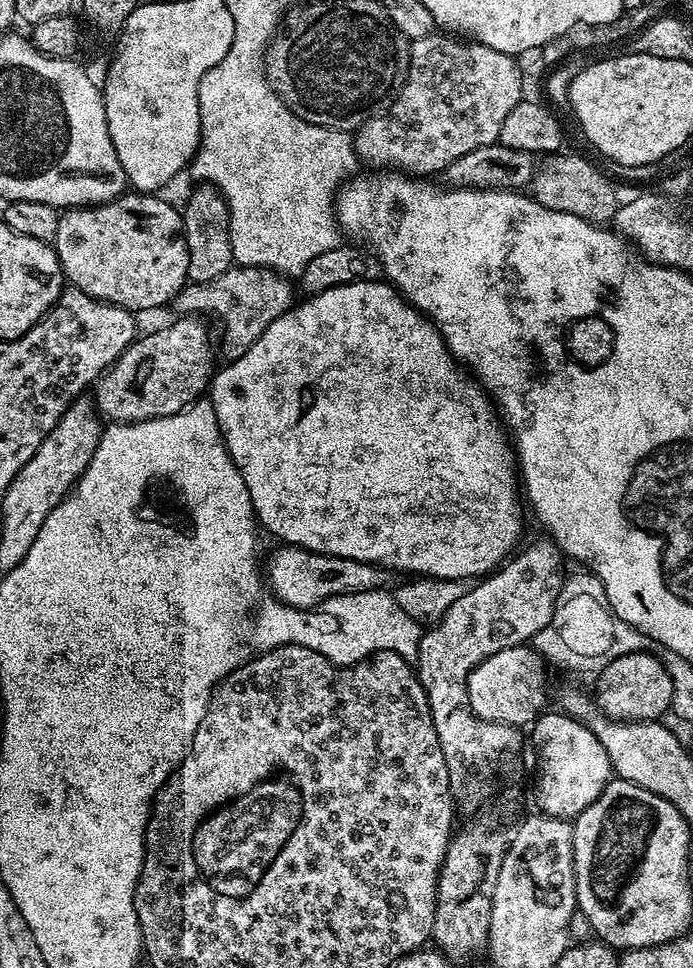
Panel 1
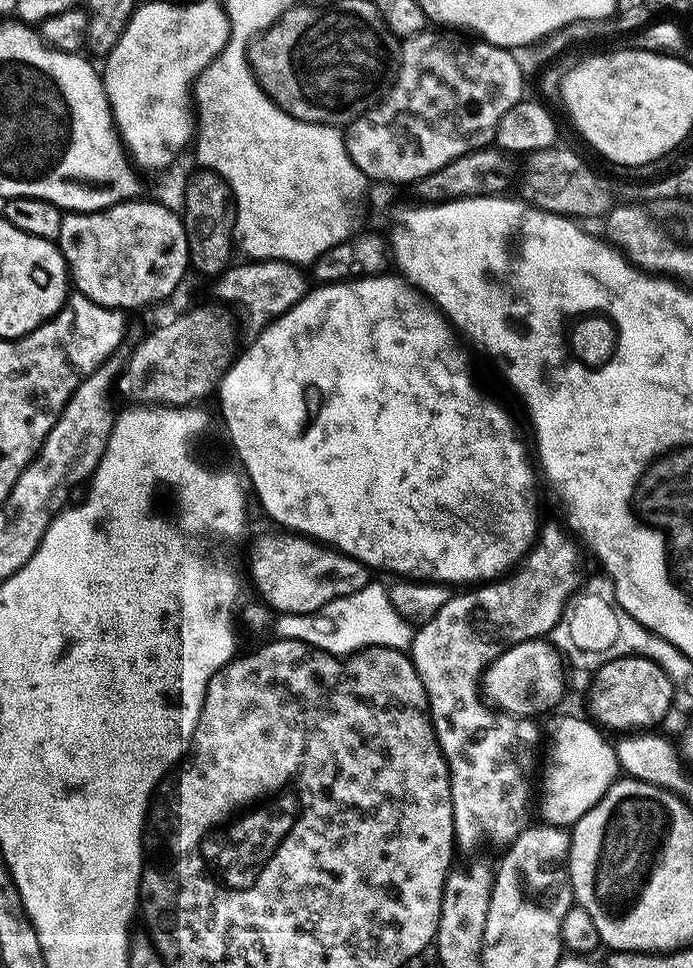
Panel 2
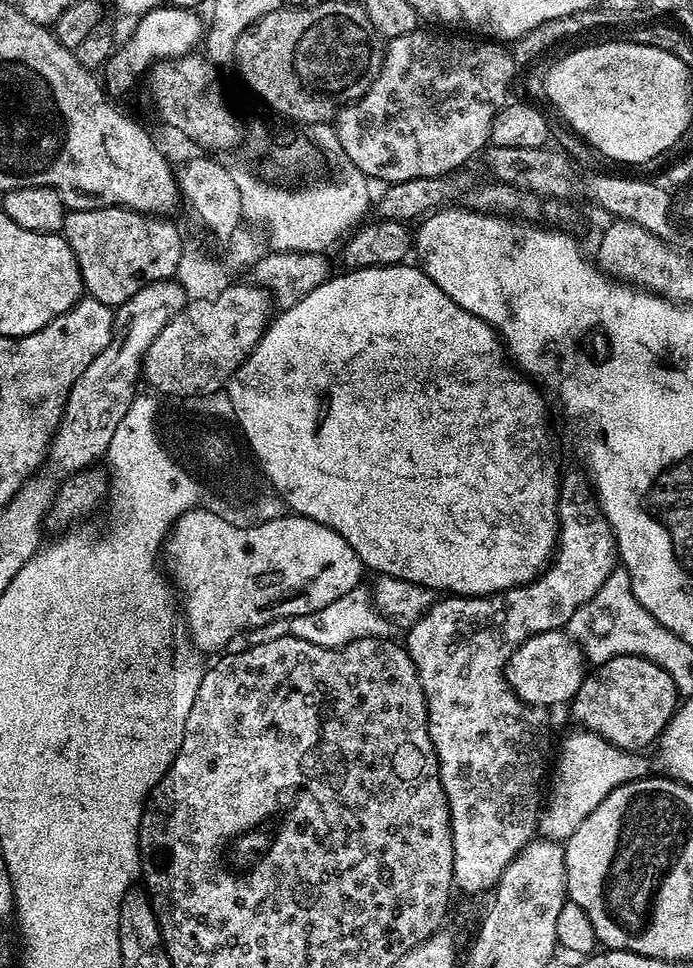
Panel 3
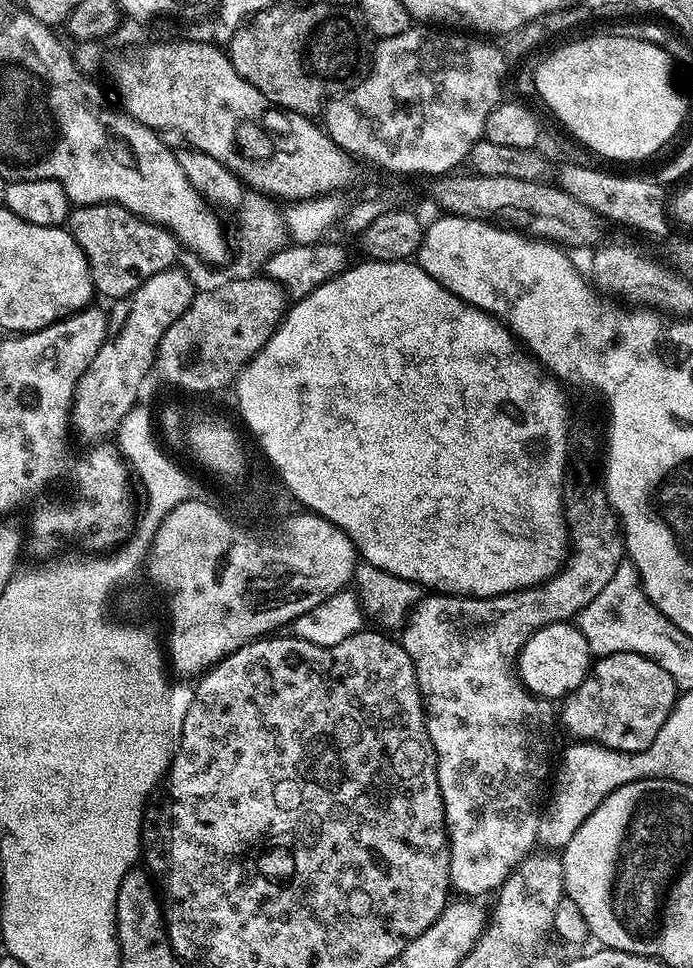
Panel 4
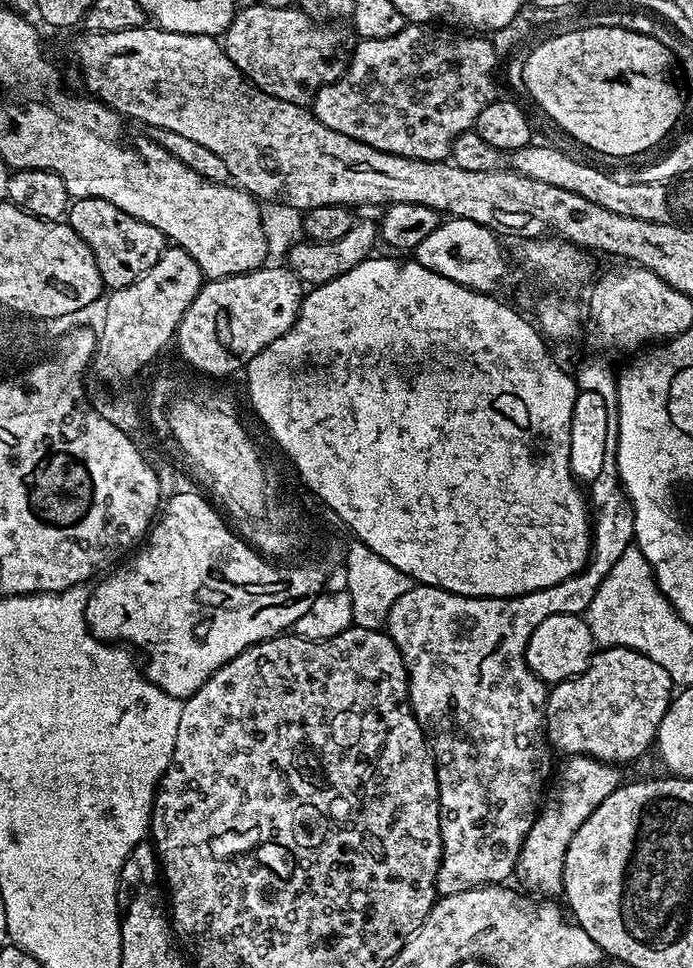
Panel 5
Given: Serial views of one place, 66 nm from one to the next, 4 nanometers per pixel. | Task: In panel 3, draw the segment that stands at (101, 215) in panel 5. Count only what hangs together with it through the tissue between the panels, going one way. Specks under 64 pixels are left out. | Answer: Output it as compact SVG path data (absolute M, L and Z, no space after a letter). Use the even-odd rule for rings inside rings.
M119 206L69 211L62 235L80 261L87 295L109 306L126 302L148 284L173 279L179 259L186 251L179 230L168 218Z

